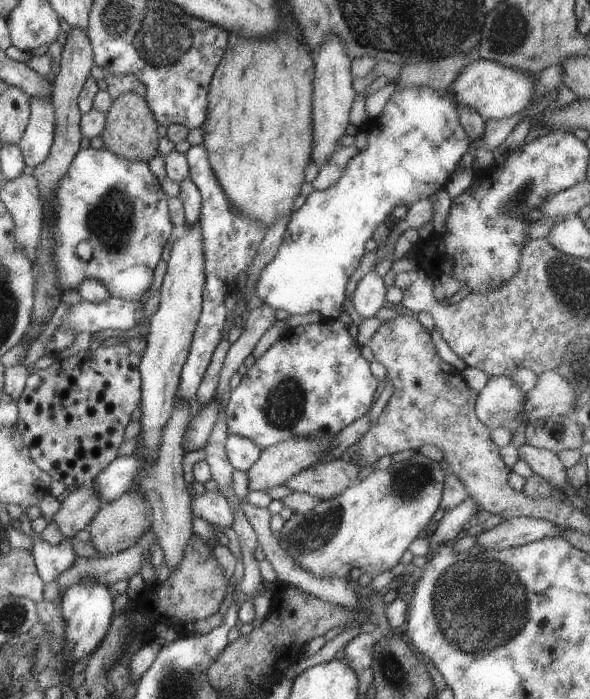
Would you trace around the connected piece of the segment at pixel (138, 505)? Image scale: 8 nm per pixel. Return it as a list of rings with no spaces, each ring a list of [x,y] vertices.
[[[125,491],[112,502],[103,503],[86,528],[97,554],[105,556],[133,546],[139,540],[139,536],[150,528],[150,520],[150,508],[142,493]]]

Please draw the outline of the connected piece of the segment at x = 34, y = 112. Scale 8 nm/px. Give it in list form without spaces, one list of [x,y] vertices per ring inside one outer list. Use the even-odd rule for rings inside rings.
[[[30,96],[29,118],[18,142],[25,165],[34,167],[45,160],[54,137],[54,110],[50,96]]]

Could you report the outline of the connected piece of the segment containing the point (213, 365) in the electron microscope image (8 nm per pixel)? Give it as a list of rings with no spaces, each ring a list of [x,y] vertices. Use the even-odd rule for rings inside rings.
[[[221,339],[215,346],[213,354],[211,355],[209,364],[203,373],[203,378],[199,382],[195,393],[195,400],[199,404],[199,409],[203,408],[207,402],[213,400],[215,396],[215,386],[217,386],[218,374],[223,366],[223,360],[227,350],[229,350],[230,344],[227,339]]]

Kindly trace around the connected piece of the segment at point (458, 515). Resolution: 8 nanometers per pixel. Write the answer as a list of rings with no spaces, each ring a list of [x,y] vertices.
[[[467,496],[459,506],[446,510],[442,518],[437,522],[437,527],[430,536],[429,555],[442,544],[453,542],[467,529],[467,522],[478,509],[471,496]]]

